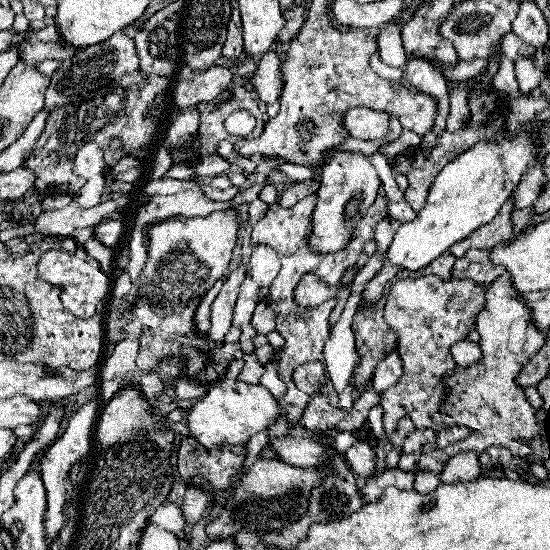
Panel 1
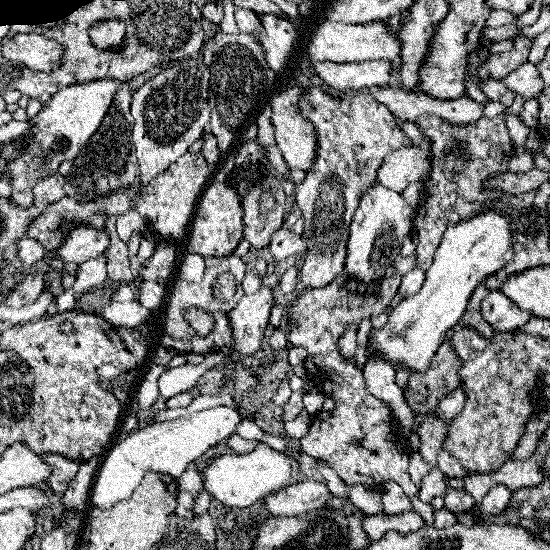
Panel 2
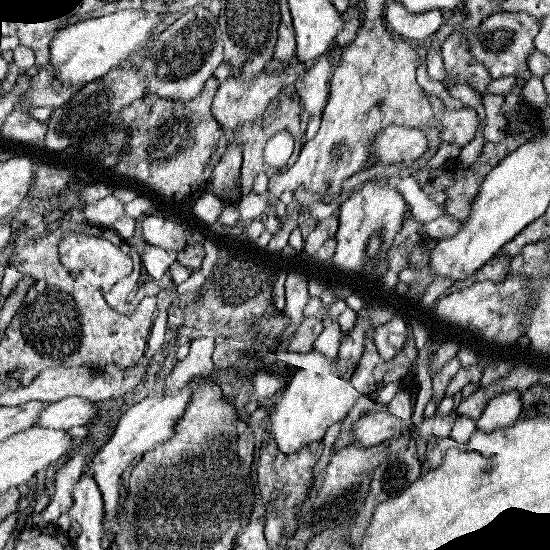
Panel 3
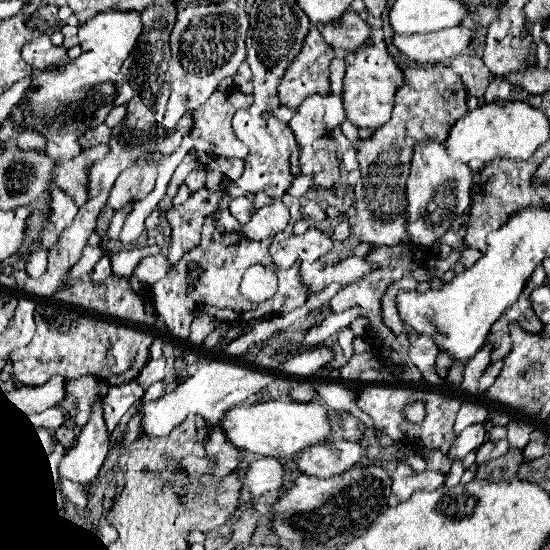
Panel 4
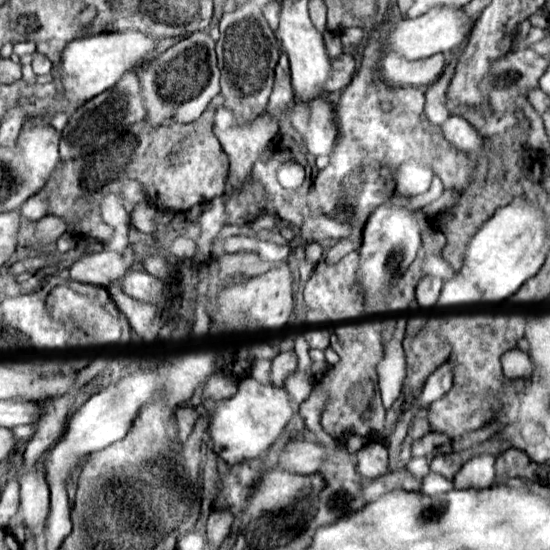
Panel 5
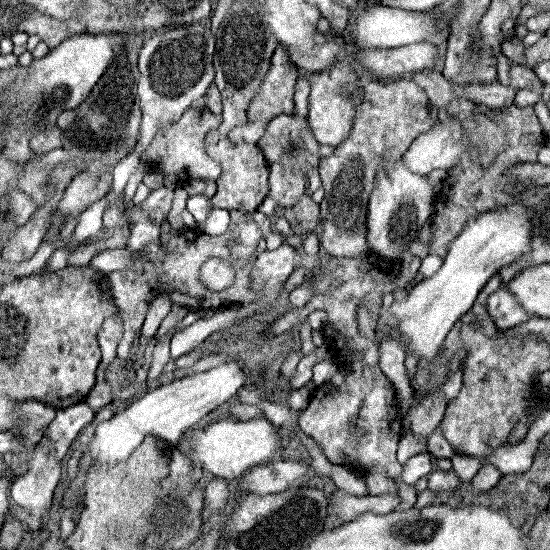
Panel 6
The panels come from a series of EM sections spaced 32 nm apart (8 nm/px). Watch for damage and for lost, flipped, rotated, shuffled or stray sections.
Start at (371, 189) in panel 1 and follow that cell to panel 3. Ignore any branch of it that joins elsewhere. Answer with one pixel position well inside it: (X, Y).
(370, 211)

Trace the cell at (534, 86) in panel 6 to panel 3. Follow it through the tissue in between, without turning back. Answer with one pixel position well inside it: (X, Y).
(541, 66)

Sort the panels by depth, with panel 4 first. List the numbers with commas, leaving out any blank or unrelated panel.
4, 6, 2, 5, 1, 3

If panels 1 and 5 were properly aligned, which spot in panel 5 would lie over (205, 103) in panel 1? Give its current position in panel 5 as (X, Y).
(255, 151)

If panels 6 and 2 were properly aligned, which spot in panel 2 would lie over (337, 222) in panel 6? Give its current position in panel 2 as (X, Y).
(318, 251)

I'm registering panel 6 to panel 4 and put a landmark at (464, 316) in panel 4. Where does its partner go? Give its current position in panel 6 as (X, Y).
(424, 323)

